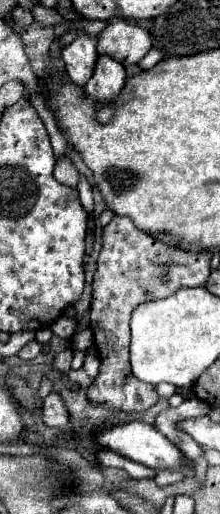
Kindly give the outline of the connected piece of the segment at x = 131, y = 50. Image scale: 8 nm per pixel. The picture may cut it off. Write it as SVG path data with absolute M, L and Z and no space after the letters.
M122 17L108 19L108 25L102 29L96 43L96 53L108 55L124 65L138 63L150 49L148 31Z

